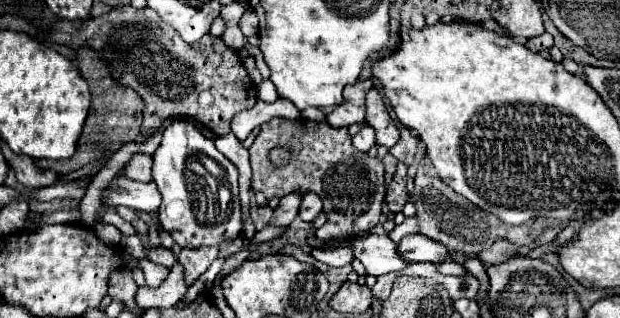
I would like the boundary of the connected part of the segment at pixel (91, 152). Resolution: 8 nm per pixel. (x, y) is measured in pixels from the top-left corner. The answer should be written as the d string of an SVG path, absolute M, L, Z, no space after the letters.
M79 48L77 50L77 60L79 60L81 76L89 82L91 98L97 98L97 102L101 102L101 108L99 110L97 108L89 110L89 116L85 120L85 128L83 128L81 138L77 142L77 150L75 150L75 154L69 160L59 160L59 162L41 160L39 162L41 166L51 168L57 174L69 174L73 170L83 168L85 164L89 164L93 160L109 158L123 144L135 142L135 138L139 136L139 130L141 130L141 120L143 120L143 100L141 100L141 96L133 88L123 86L119 80L111 78L109 66L101 62L97 52L93 52L91 48Z

